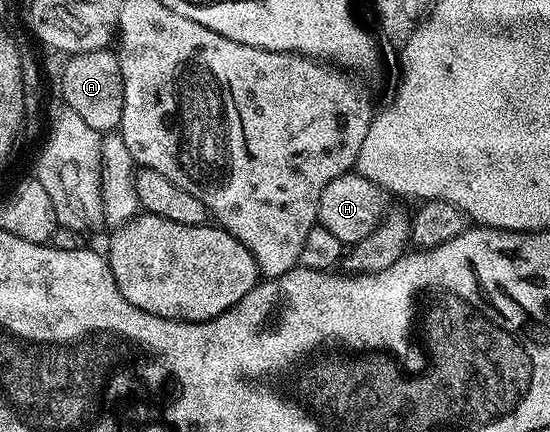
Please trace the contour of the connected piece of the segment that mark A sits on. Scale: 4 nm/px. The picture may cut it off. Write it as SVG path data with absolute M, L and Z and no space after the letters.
M105 48L73 54L67 61L64 71L60 74L60 94L65 102L63 105L82 116L82 120L86 120L90 128L101 132L115 131L122 120L124 103L119 57L111 49Z

